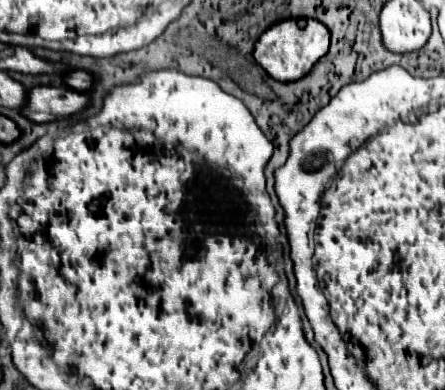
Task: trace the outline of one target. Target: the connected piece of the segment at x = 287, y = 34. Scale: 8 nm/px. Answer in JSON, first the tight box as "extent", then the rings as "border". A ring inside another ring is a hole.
{"extent":[253,18,329,82],"border":[[[287,18],[287,20],[273,24],[267,32],[263,32],[259,42],[255,44],[253,56],[255,56],[257,64],[271,78],[275,78],[279,82],[293,82],[293,80],[303,78],[327,50],[329,50],[329,30],[323,22],[307,18],[307,26],[301,28],[299,20]]]}

